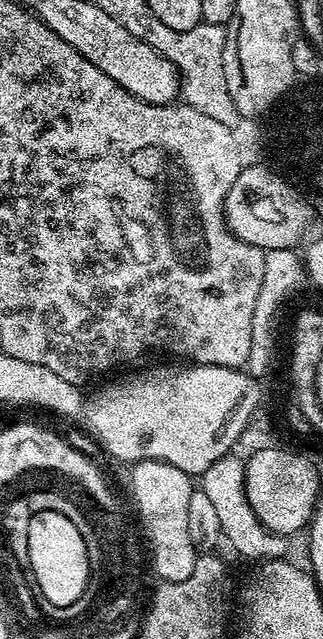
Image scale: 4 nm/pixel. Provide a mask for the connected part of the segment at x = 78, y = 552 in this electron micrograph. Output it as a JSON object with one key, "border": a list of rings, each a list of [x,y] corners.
{"border":[[[42,510],[33,512],[30,519],[29,547],[32,548],[32,565],[35,568],[38,587],[41,588],[42,595],[58,607],[66,607],[74,603],[87,587],[89,579],[87,548],[84,546],[82,535],[79,534],[77,522],[71,521],[68,516],[67,512]]]}

